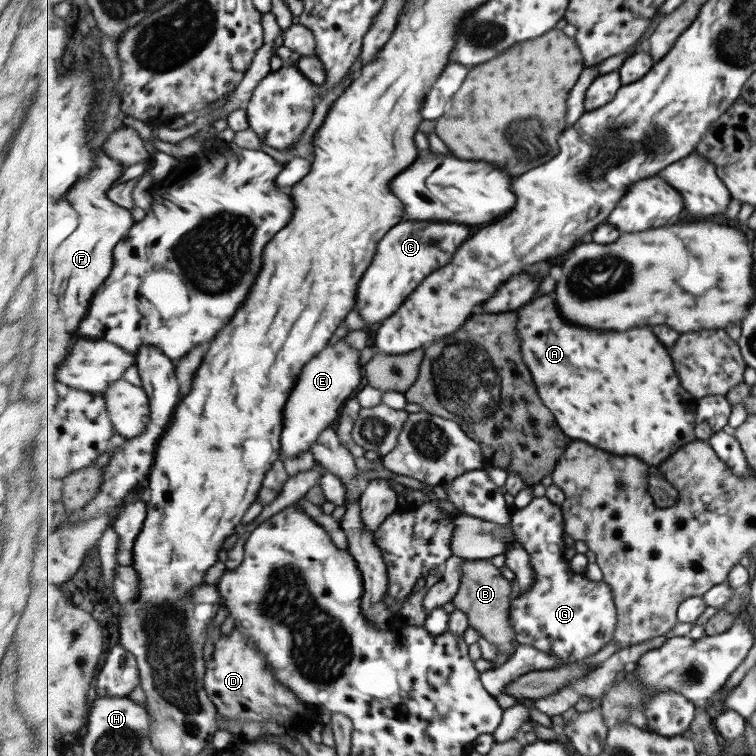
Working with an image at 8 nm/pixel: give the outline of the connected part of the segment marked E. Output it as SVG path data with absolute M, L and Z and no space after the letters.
M342 338L334 344L328 344L301 371L300 378L284 410L284 432L282 433L282 453L284 457L296 459L305 450L317 442L321 432L336 425L345 402L352 398L355 390L361 386L361 352L351 348Z

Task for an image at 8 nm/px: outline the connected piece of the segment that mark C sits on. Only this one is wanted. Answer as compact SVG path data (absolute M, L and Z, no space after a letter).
M411 220L401 222L397 228L381 240L381 248L377 250L377 260L373 260L373 268L361 280L361 290L358 290L356 307L360 308L366 327L381 324L395 312L399 311L409 295L424 283L435 270L447 266L459 246L470 238L471 228L463 224L447 224L447 222L425 222Z

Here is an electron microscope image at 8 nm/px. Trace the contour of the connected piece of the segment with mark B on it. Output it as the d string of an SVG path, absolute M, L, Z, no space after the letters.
M468 559L461 563L460 569L462 570L460 589L453 597L452 604L467 614L471 627L491 645L495 644L499 652L505 652L507 656L512 657L511 642L517 642L517 631L513 629L510 610L514 599L509 598L513 590L513 581L504 578L499 567L495 566L490 559Z

